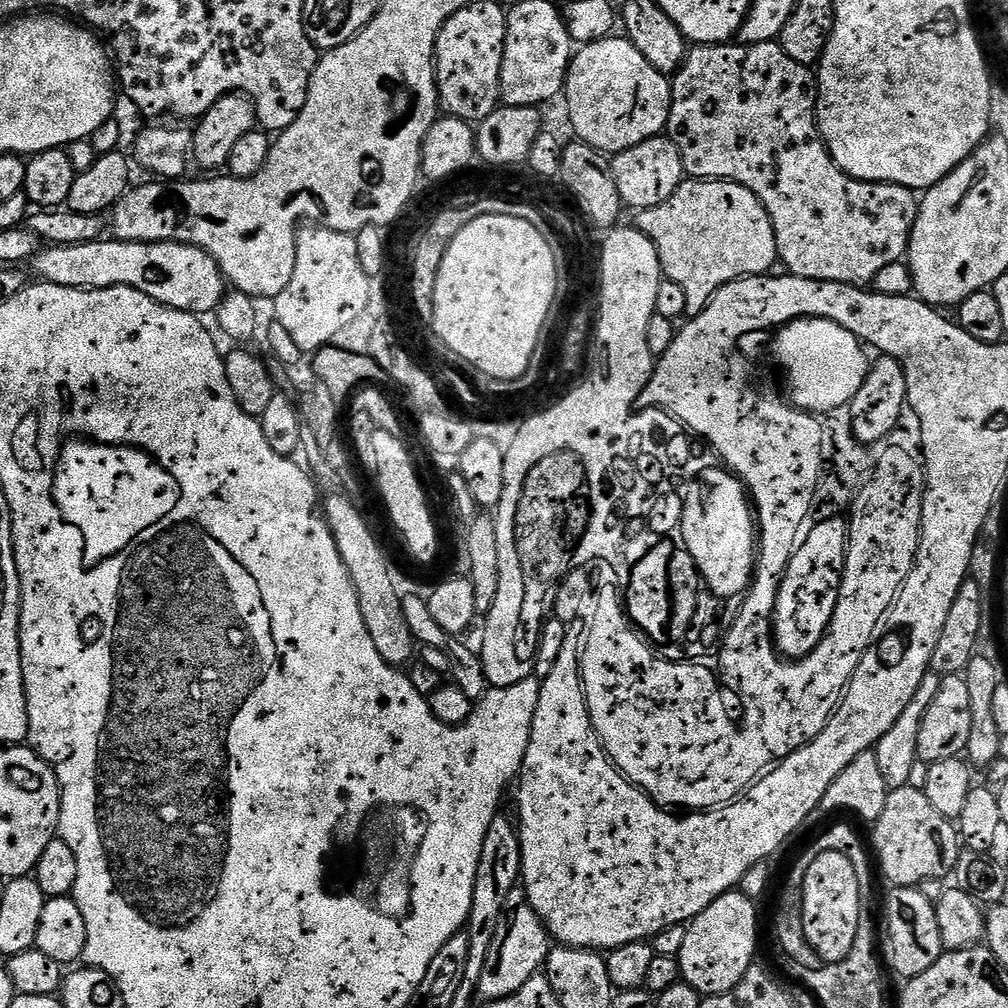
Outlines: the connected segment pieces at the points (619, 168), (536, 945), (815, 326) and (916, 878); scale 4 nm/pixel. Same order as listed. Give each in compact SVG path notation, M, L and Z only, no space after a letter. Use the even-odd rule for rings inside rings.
M666 134L655 136L646 142L638 142L638 146L630 146L630 150L615 153L611 157L610 167L614 186L618 186L621 205L628 207L629 204L633 210L658 206L662 202L666 202L666 198L670 198L670 194L674 194L674 190L678 190L678 186L686 179L682 154L678 150L678 146L674 146L674 142Z
M520 902L520 905L514 908L507 913L502 931L490 946L482 978L476 987L481 1001L484 999L485 1002L491 1002L513 996L545 967L550 951L550 937L542 918L538 918L538 914L526 902Z
M809 318L784 325L775 336L772 352L784 367L784 376L788 379L787 395L796 407L821 414L832 412L843 404L844 407L851 405L870 367L869 353L856 333L832 320ZM820 379L824 379L821 384Z
M911 787L891 789L886 798L886 810L874 821L873 828L876 828L872 832L876 843L874 856L889 885L915 888L927 879L944 880L955 873L962 851L957 825L938 814L923 791Z

